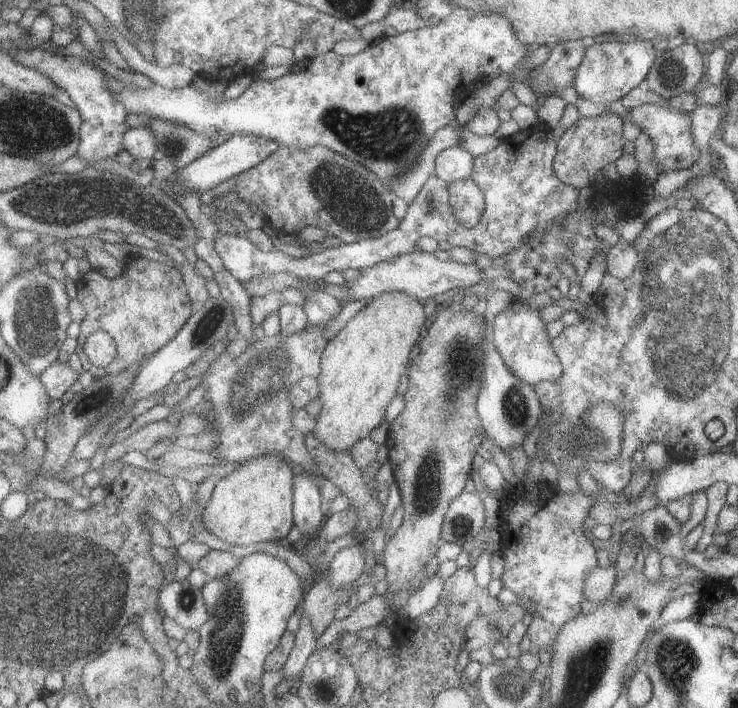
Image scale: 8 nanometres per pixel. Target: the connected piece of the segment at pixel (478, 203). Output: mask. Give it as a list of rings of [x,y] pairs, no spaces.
[[[466,178],[450,185],[451,202],[456,216],[468,228],[474,228],[484,218],[484,194],[476,180]]]

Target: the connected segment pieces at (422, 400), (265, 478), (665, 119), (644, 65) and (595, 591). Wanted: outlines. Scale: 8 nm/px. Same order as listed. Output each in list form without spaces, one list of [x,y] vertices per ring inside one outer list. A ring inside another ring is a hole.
[[[445,304],[437,314],[428,334],[420,344],[421,351],[414,359],[409,371],[409,391],[406,393],[406,410],[404,414],[390,426],[388,443],[390,462],[394,466],[398,486],[402,492],[401,504],[404,506],[403,521],[395,535],[387,540],[383,550],[383,566],[387,571],[389,582],[386,598],[392,602],[390,612],[402,613],[408,606],[410,598],[430,580],[426,568],[430,560],[440,552],[443,543],[443,532],[446,517],[451,504],[465,490],[468,478],[474,474],[474,460],[478,448],[482,444],[484,428],[482,416],[478,410],[480,394],[482,394],[482,334],[489,327],[487,318],[482,314],[474,314],[459,307]]]
[[[274,453],[256,457],[238,466],[233,473],[216,484],[206,507],[204,525],[219,539],[232,545],[251,546],[262,542],[286,540],[297,524],[295,521],[295,484],[299,469],[286,457]]]
[[[654,103],[642,104],[629,111],[627,117],[640,128],[641,132],[646,132],[652,139],[654,160],[660,172],[692,168],[693,164],[699,160],[701,153],[698,146],[694,144],[694,136],[690,132],[690,124],[692,124],[690,113],[684,114],[684,112],[678,112],[670,107],[657,106]]]
[[[637,40],[625,42],[594,43],[584,50],[584,60],[578,65],[576,78],[572,87],[582,99],[596,104],[609,104],[626,96],[644,80],[656,55],[659,53],[654,48],[654,41]]]
[[[613,565],[590,570],[584,574],[584,594],[592,604],[606,602],[616,586],[618,570]]]

